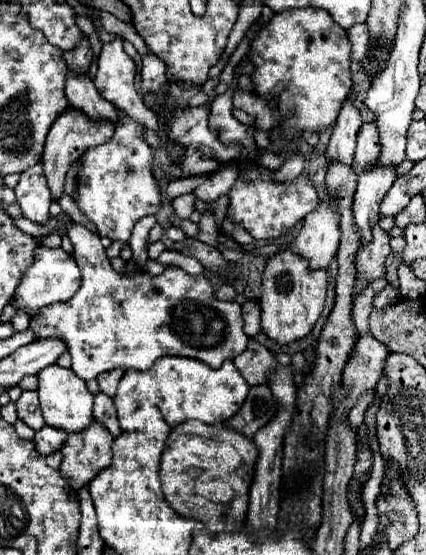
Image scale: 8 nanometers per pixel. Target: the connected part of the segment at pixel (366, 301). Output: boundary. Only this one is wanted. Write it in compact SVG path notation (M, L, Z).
M378 279L378 281L366 285L364 291L358 295L358 299L356 299L354 307L352 307L352 321L354 321L354 327L356 327L356 339L360 339L360 337L364 337L364 335L372 335L372 333L370 333L370 325L368 325L368 315L370 315L370 311L374 309L374 305L372 305L374 297L376 297L386 285L388 285L386 279Z

